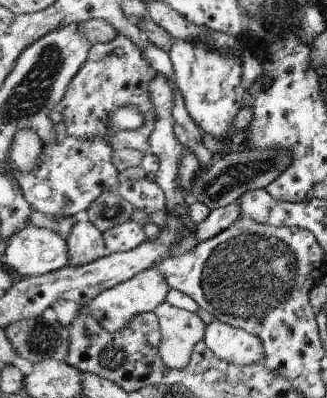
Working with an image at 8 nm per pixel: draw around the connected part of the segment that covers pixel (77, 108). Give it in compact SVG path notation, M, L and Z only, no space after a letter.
M120 34L119 37L109 43L96 43L93 47L88 62L79 75L72 81L68 89L66 98L59 104L57 110L64 116L64 123L67 126L67 132L72 136L79 137L94 137L96 133L105 134L109 128L109 115L122 106L134 104L140 106L147 115L147 125L140 130L133 130L132 132L119 132L116 136L111 138L112 146L118 150L126 150L133 148L143 153L150 153L151 138L155 134L156 125L158 123L158 111L155 107L154 99L152 99L151 84L153 80L159 77L159 72L152 66L150 60L145 56L145 51L140 44L132 40L129 36Z

